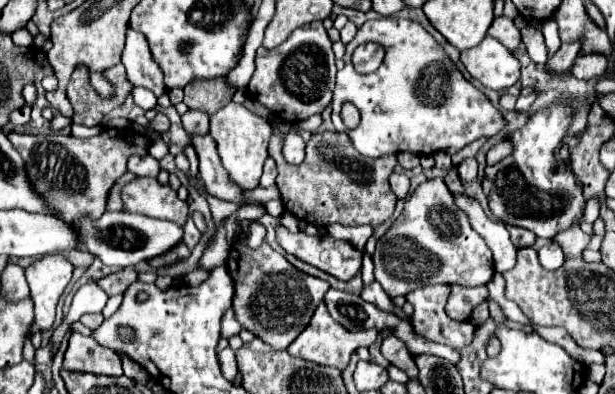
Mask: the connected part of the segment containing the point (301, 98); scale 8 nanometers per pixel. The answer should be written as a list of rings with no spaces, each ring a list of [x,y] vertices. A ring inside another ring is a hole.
[[[310,22],[290,34],[286,42],[268,50],[264,46],[256,52],[256,72],[248,84],[248,94],[268,106],[284,122],[302,122],[314,114],[324,112],[332,100],[336,82],[336,64],[332,42],[322,22]]]

